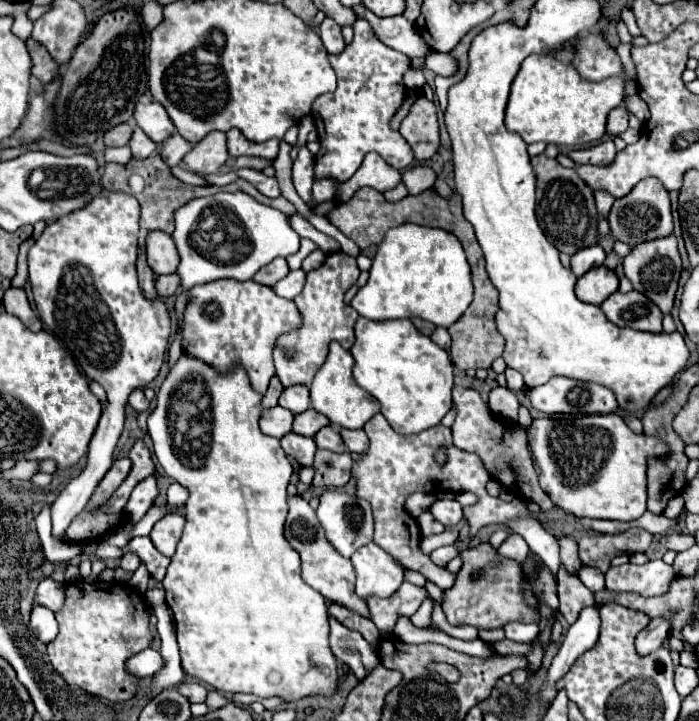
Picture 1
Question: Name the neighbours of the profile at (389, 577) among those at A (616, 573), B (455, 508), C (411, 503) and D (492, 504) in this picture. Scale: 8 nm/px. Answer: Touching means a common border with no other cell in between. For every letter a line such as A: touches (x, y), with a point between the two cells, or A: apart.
A: apart
B: apart
C: apart
D: touches (389, 554)

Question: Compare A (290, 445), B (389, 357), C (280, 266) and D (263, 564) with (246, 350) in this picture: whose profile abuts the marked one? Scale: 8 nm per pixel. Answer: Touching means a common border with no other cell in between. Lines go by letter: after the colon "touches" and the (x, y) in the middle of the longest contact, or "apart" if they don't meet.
A: apart
B: apart
C: touches (261, 283)
D: touches (227, 370)

